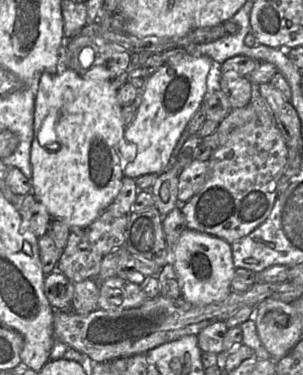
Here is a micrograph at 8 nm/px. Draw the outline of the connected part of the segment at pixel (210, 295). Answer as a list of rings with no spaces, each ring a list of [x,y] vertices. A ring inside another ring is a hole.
[[[186,228],[172,251],[183,299],[195,305],[208,305],[223,301],[232,292],[231,284],[237,268],[234,265],[231,244],[226,240]]]

